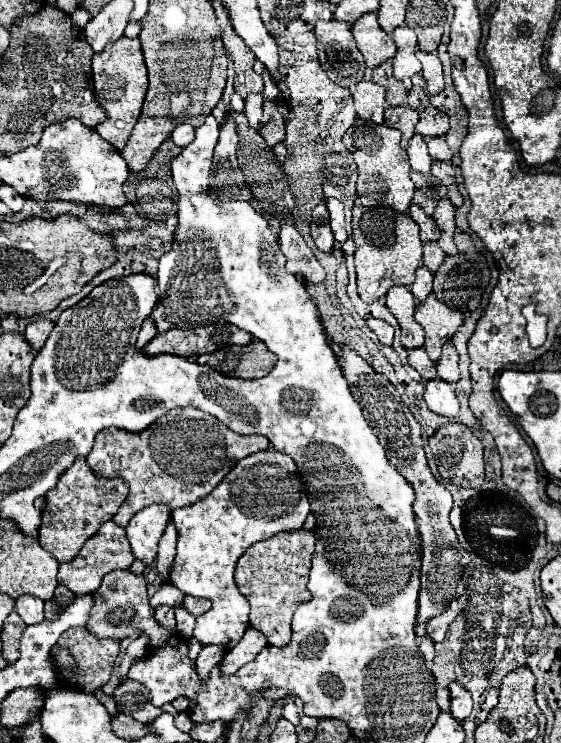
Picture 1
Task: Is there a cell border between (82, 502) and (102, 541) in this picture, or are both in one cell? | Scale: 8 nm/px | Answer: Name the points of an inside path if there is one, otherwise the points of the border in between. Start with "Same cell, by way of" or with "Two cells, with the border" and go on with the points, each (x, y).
Two cells, with the border (60, 565), (74, 560), (77, 554), (79, 554), (80, 549), (85, 545), (85, 542), (91, 536), (94, 536), (105, 522), (112, 521)

